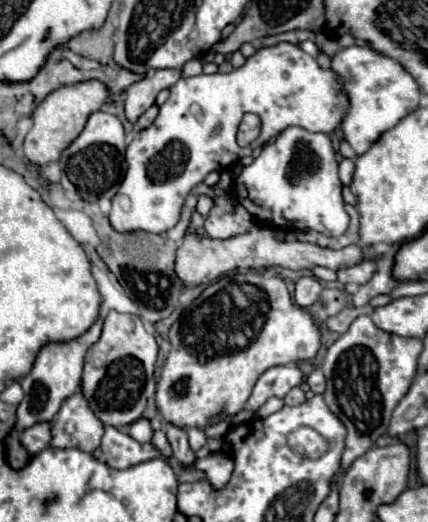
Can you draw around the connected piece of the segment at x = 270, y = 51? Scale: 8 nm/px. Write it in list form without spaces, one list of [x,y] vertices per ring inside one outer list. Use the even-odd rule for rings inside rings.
[[[292,43],[260,47],[256,55],[246,59],[242,67],[234,69],[228,75],[202,73],[196,77],[180,77],[170,87],[170,97],[160,107],[160,113],[154,119],[154,123],[146,131],[140,131],[126,151],[128,171],[118,193],[112,199],[110,223],[118,233],[132,233],[132,231],[166,233],[170,227],[178,223],[184,199],[190,193],[190,189],[200,181],[204,181],[204,177],[210,171],[228,169],[232,167],[232,163],[236,165],[244,155],[250,155],[254,147],[274,139],[278,133],[282,133],[290,125],[298,125],[308,131],[332,133],[346,117],[348,107],[350,107],[350,99],[344,91],[340,77],[332,69],[322,69],[314,57],[310,57],[298,45],[292,45]],[[246,113],[260,115],[264,123],[262,123],[260,137],[248,147],[240,147],[236,143],[236,133]]]

